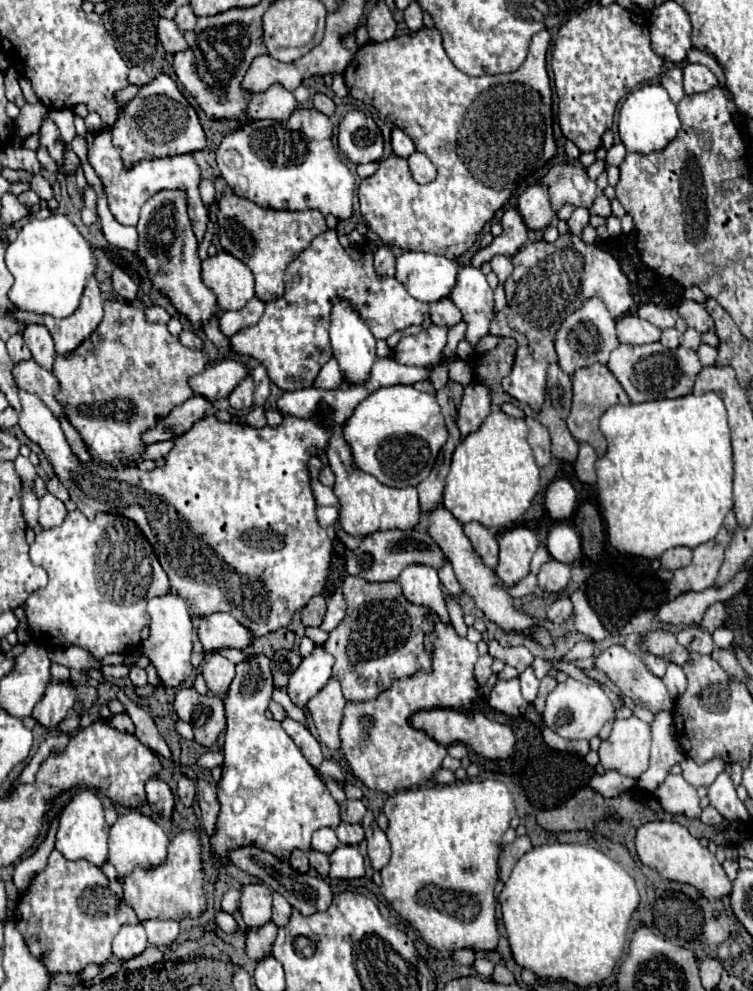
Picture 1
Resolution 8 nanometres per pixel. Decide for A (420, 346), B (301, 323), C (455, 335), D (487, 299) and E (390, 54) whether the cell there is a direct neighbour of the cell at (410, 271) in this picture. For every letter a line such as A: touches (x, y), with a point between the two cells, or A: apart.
A: apart
B: touches (416, 298)
C: apart
D: touches (456, 281)
E: touches (432, 253)

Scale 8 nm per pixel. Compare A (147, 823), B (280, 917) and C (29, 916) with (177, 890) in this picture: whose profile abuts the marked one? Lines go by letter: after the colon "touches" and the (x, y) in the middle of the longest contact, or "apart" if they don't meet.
A: touches (140, 865)
B: apart
C: touches (122, 893)

